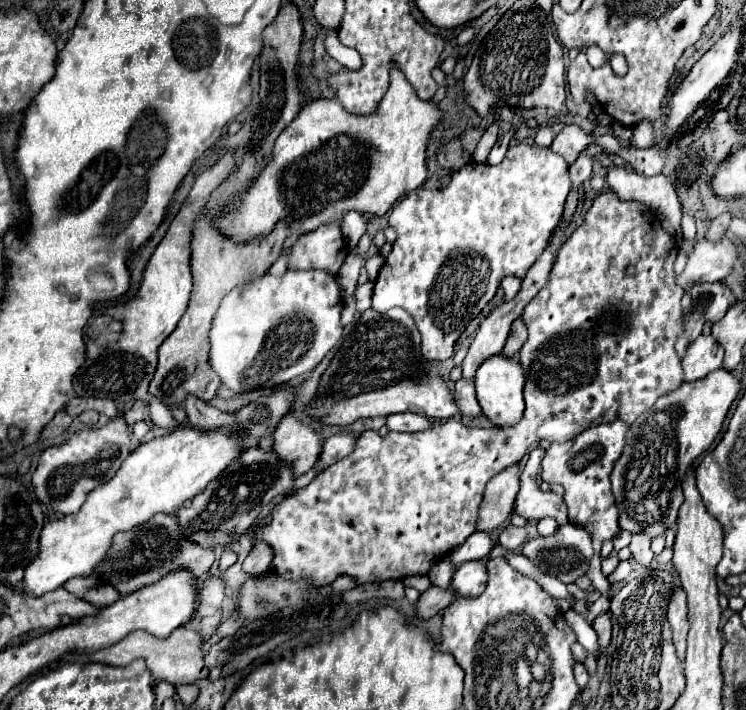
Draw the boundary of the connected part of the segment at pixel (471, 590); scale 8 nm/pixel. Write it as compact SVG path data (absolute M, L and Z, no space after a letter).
M472 560L456 568L452 576L452 592L456 592L456 598L466 598L466 596L480 596L486 588L488 582L488 572L482 560Z

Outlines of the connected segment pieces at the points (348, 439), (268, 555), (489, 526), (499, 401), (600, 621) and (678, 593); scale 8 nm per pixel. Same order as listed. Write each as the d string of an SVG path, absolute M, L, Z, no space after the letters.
M334 434L334 436L330 436L330 438L322 444L322 452L320 452L318 462L316 462L316 466L314 466L316 472L320 474L320 472L326 470L330 464L334 464L334 460L346 456L346 452L354 448L354 446L352 446L354 440L356 440L356 436L352 436L352 434Z
M256 544L250 550L250 554L246 556L246 560L242 564L242 570L248 576L260 576L260 574L264 574L264 572L270 570L272 556L274 556L274 552L270 552L270 546L268 544Z
M522 462L506 468L488 482L478 510L478 532L498 530L510 518L510 508L514 506L520 488L520 472Z
M498 354L498 356L484 360L476 372L474 386L476 386L476 398L480 402L480 408L482 408L484 416L494 426L508 428L508 424L516 424L522 418L522 412L524 412L524 398L522 398L524 372L522 372L518 358L506 358L504 354Z
M600 614L600 616L594 620L592 628L594 628L596 634L598 634L598 654L602 656L602 654L606 652L610 640L612 640L612 620L610 620L610 616L608 616L608 614Z
M674 588L672 596L670 596L670 606L668 606L668 622L674 634L674 646L676 646L676 654L680 660L684 660L684 652L686 652L686 634L688 634L688 620L686 620L686 592L682 588Z

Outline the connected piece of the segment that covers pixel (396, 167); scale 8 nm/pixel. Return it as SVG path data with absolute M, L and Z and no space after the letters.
M394 68L392 84L378 110L372 116L356 116L342 108L338 100L312 100L298 116L282 130L270 152L266 166L250 180L250 184L230 196L222 212L212 218L216 230L234 240L250 242L254 238L268 236L278 220L284 220L298 234L314 232L322 224L340 222L346 212L354 210L362 216L384 216L406 192L416 190L426 180L426 142L432 128L438 124L442 112L434 102L424 102L416 96L404 74Z

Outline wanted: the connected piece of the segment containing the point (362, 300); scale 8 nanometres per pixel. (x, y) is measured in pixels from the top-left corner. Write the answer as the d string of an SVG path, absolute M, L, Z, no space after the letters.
M366 282L366 284L358 286L358 290L356 290L356 310L358 310L358 312L364 312L364 310L370 308L372 288L374 288L372 282Z

